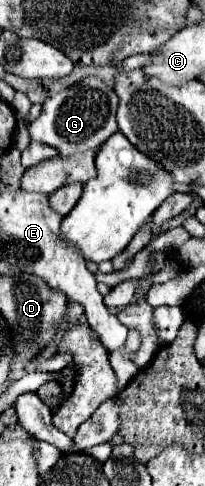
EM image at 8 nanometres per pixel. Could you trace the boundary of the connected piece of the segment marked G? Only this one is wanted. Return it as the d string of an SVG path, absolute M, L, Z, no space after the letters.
M89 76L83 82L73 84L47 98L41 116L29 124L29 136L33 142L41 142L57 148L63 156L73 156L77 152L97 148L113 132L119 130L115 120L117 106L119 106L119 98L115 90L109 88L103 80Z

